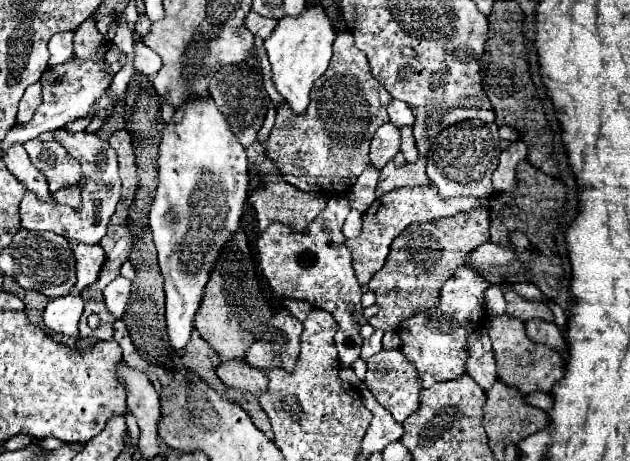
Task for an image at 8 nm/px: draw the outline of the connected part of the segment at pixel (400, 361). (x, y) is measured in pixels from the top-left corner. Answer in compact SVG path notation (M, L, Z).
M388 350L378 352L376 356L368 358L368 372L364 378L366 388L374 394L380 406L384 406L396 422L404 422L416 408L418 408L418 394L420 394L420 378L416 374L416 368L408 364L404 354L400 350Z

